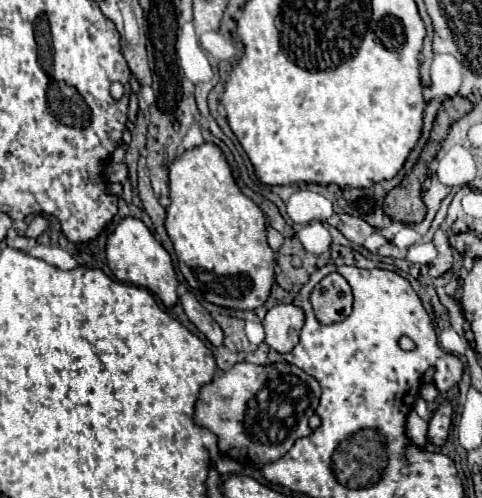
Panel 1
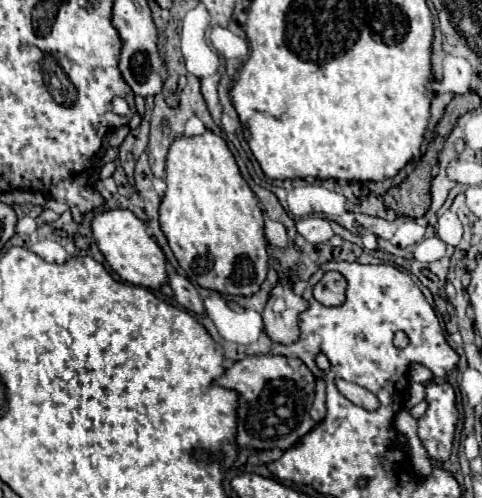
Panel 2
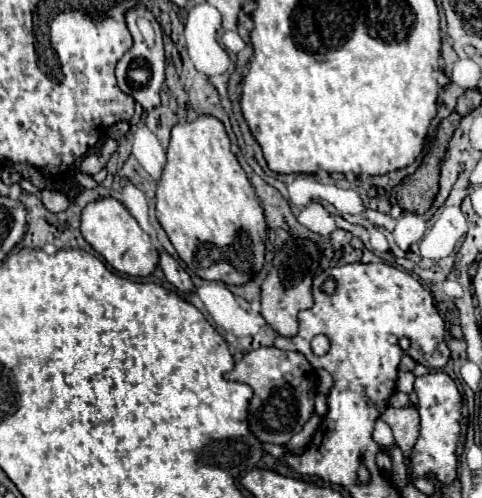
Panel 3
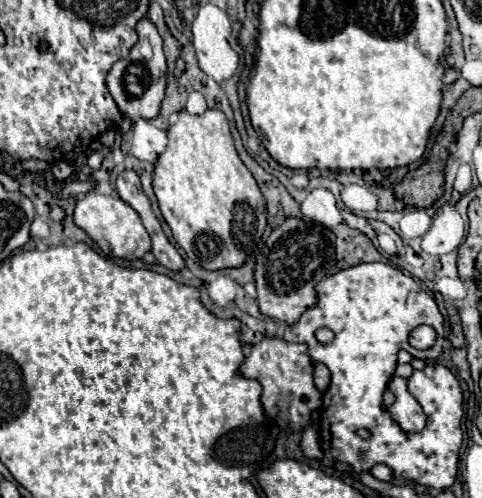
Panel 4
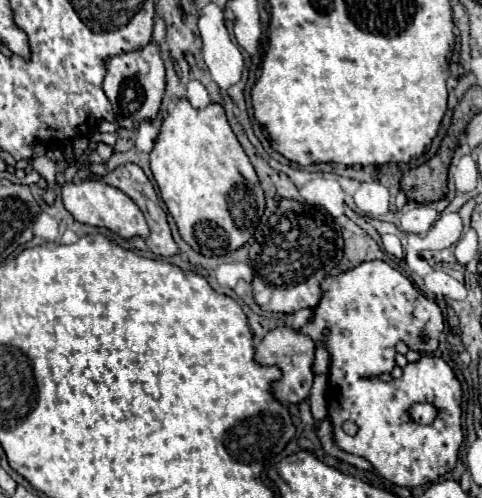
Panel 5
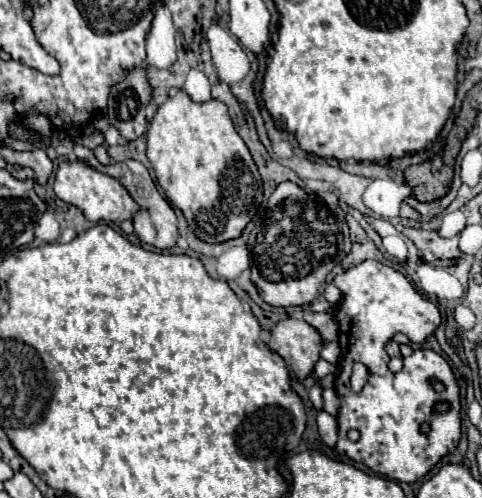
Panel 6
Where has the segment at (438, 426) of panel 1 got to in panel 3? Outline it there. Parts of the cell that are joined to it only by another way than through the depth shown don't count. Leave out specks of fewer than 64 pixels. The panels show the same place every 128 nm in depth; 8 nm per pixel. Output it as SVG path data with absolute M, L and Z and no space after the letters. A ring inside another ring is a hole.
M426 374L416 378L414 390L420 398L420 436L412 450L414 474L434 474L440 482L452 482L456 478L456 446L444 448L444 440L458 440L461 434L462 398L448 374Z

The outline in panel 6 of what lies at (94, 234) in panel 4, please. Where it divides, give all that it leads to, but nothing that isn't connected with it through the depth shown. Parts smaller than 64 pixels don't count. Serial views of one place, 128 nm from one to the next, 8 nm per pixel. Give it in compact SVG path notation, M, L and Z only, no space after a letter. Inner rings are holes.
M80 160L62 162L58 166L56 178L54 178L54 192L66 204L72 204L78 210L82 210L82 214L88 220L92 220L92 222L104 220L104 222L120 224L124 220L132 220L134 214L140 210L140 206L132 200L132 196L128 194L128 190L116 178L110 178L106 174L100 174L100 172L96 172L94 168L86 166Z

